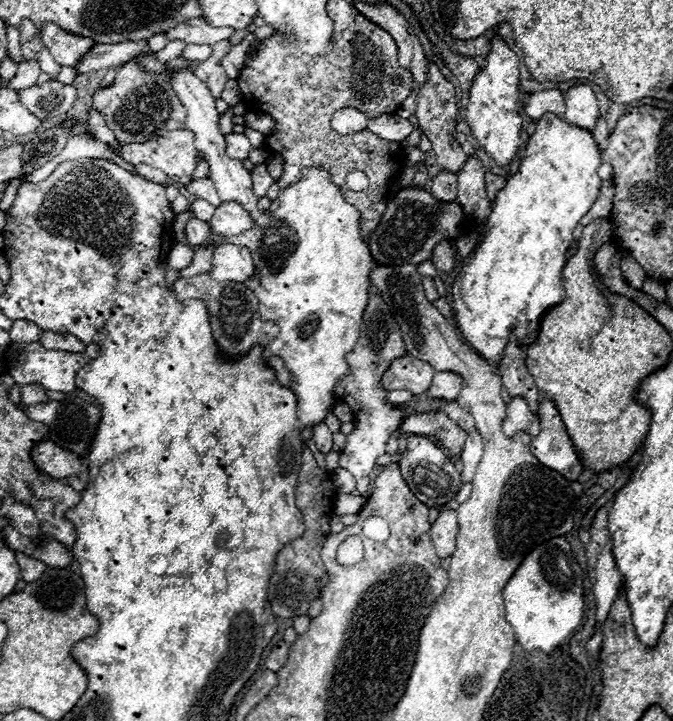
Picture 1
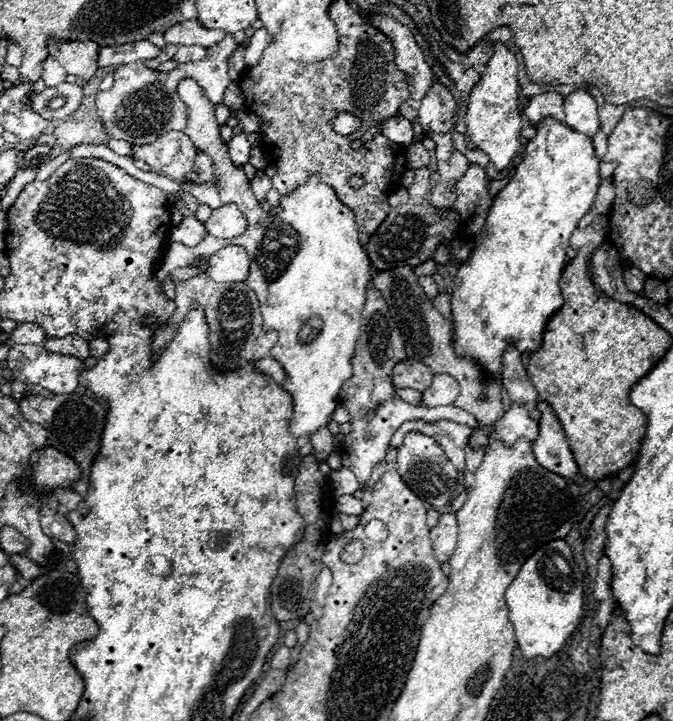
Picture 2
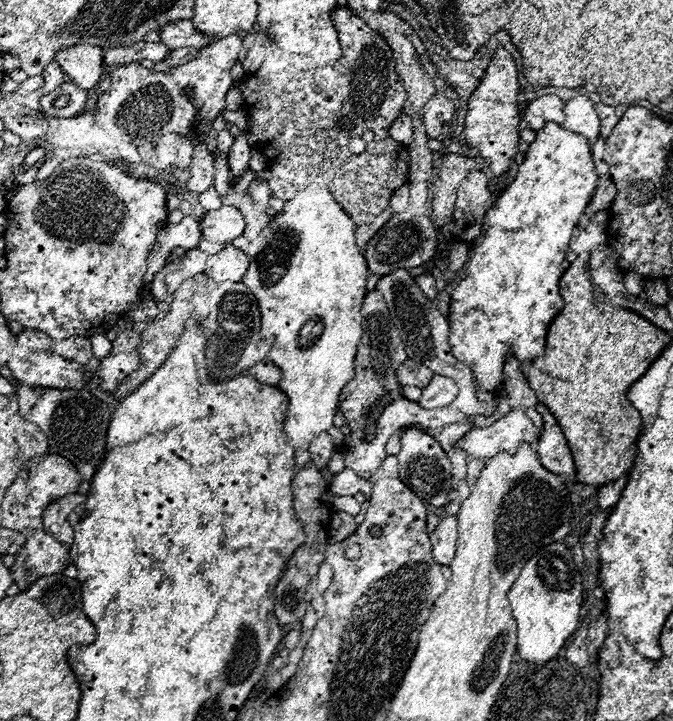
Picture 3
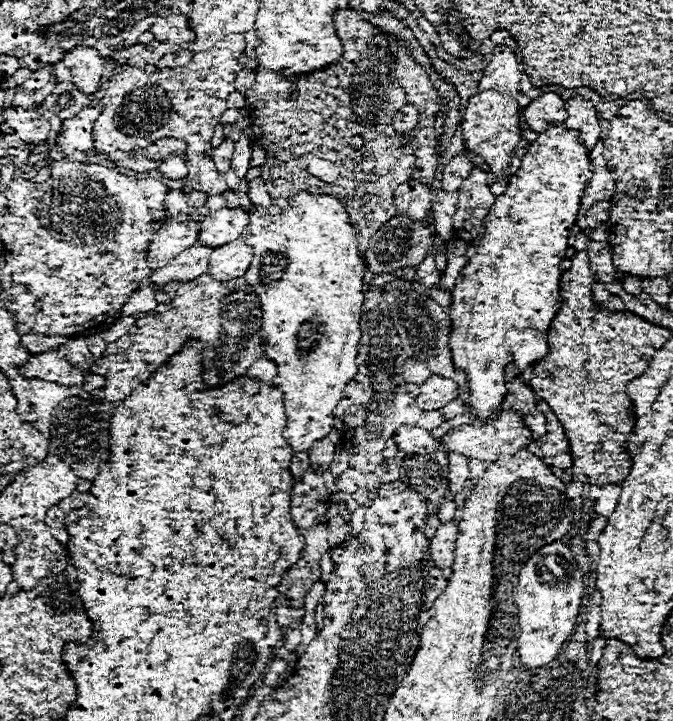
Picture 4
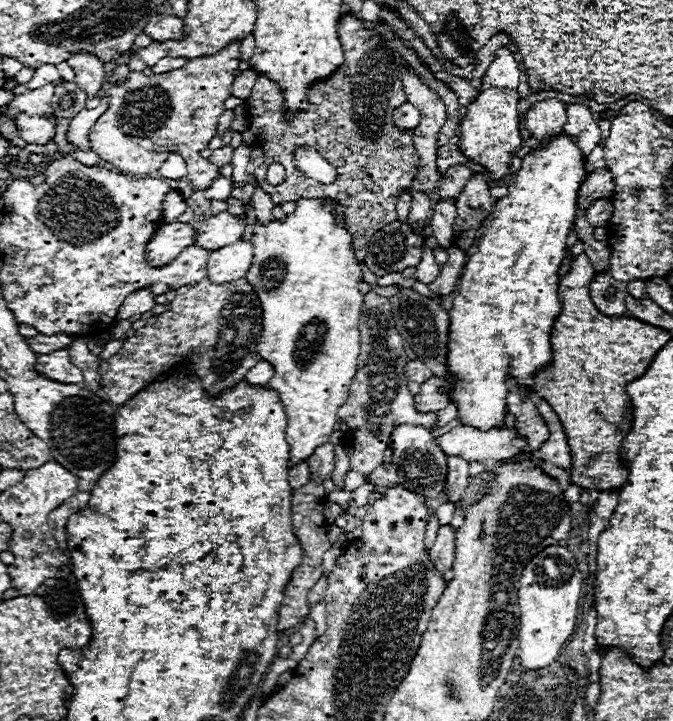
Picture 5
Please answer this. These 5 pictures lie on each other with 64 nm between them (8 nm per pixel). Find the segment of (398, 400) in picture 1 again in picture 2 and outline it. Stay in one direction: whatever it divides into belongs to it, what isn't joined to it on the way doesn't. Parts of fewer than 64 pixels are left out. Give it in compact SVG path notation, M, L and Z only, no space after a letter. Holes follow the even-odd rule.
M402 388L402 390L394 390L394 398L408 402L408 404L420 404L420 392L410 390L410 388Z

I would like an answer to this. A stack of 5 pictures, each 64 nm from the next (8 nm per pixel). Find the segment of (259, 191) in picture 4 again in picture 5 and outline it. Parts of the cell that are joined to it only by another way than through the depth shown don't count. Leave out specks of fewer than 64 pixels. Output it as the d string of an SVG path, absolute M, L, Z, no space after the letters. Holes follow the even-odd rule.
M258 182L254 184L252 206L254 206L256 218L258 218L260 222L268 222L268 220L272 220L272 208L274 208L274 202L272 202L272 198L262 190L262 186L260 186Z

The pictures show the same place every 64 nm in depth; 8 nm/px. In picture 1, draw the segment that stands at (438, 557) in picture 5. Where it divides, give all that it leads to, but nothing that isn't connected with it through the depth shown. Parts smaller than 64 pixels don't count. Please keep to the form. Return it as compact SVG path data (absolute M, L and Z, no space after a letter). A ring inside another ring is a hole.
M456 510L440 512L440 516L436 518L436 522L432 524L432 530L430 530L436 554L440 558L446 558L446 556L450 556L454 552L454 548L456 548L456 534L458 534Z

